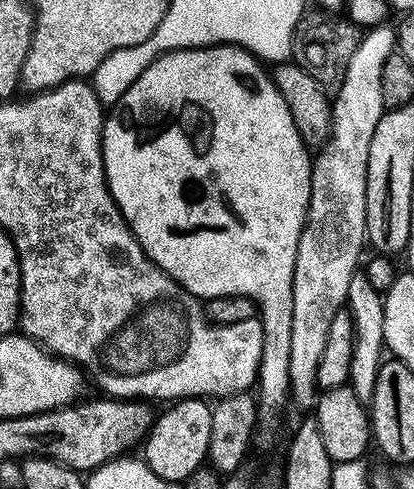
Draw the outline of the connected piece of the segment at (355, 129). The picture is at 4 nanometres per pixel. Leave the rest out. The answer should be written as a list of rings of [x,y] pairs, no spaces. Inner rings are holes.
[[[379,25],[371,27],[359,38],[356,53],[352,53],[352,61],[348,61],[348,69],[344,73],[344,81],[337,95],[333,96],[330,108],[330,138],[322,144],[313,156],[310,168],[310,204],[306,214],[306,224],[300,233],[300,245],[296,253],[294,266],[294,304],[292,305],[292,345],[288,361],[288,377],[290,378],[289,398],[298,407],[315,406],[320,394],[318,386],[318,366],[324,351],[328,329],[332,325],[332,317],[343,310],[348,293],[348,283],[352,275],[360,267],[358,258],[362,255],[362,246],[367,246],[366,237],[366,178],[368,177],[368,145],[372,145],[372,133],[376,133],[376,125],[384,113],[382,94],[380,93],[380,69],[384,69],[384,61],[395,54],[396,31],[393,26]]]

